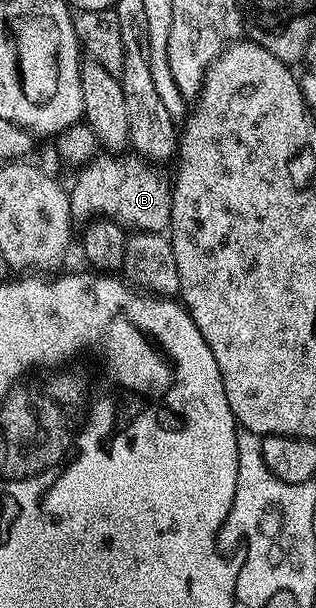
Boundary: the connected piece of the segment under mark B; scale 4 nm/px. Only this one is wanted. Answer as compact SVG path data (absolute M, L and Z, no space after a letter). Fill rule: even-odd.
M133 152L98 153L93 161L86 162L84 166L76 171L77 179L74 180L73 186L71 185L71 189L69 190L71 216L81 224L99 218L109 218L133 232L162 233L168 227L171 220L173 191L170 179L165 179L157 170L160 169L154 163L137 157Z

